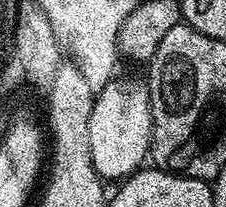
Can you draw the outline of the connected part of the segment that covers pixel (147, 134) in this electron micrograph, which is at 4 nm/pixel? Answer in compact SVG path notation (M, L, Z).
M112 78L97 91L92 103L89 148L99 176L113 182L137 171L147 159L151 140L151 106L149 87L134 78Z

